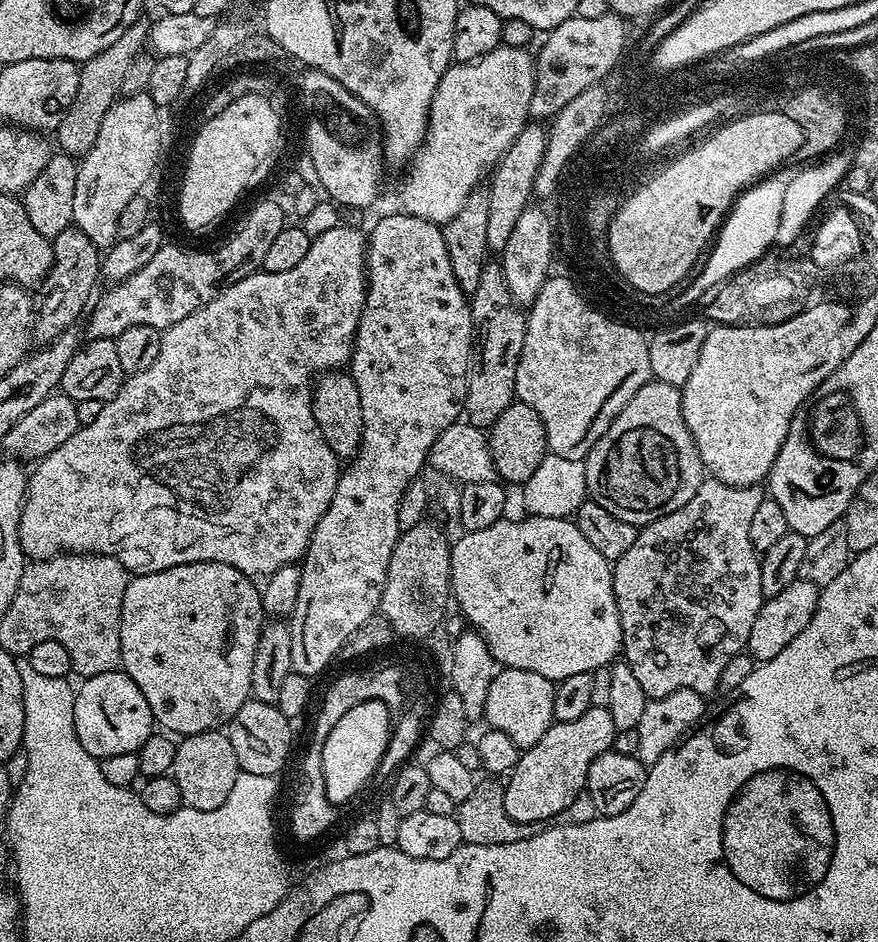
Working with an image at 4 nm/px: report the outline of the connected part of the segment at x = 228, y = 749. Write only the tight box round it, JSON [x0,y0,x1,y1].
[170,730,239,810]

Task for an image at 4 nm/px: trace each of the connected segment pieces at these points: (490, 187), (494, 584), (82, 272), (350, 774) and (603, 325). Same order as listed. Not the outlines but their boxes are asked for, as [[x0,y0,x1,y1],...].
[[486,122,548,253],[450,515,624,682],[32,226,101,346],[322,700,394,806],[516,274,653,460]]

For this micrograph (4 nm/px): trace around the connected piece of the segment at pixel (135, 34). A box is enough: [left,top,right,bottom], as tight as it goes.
[54,14,150,158]

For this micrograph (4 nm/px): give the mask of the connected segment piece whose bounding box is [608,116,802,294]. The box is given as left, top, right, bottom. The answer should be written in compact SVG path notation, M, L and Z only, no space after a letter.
M755 116L755 118L742 118L734 126L726 126L718 134L714 134L714 139L711 142L705 142L704 148L698 150L691 149L689 153L682 153L674 162L674 166L666 166L665 169L657 173L652 180L646 181L644 184L641 184L641 186L637 187L617 209L608 230L608 253L613 256L619 274L640 292L668 294L668 291L670 291L684 275L687 277L689 273L697 267L702 253L709 247L710 241L715 237L726 213L731 209L732 205L735 204L736 197L739 196L745 188L755 184L757 180L777 171L785 162L791 161L796 155L796 153L792 151L792 148L795 148L797 151L801 146L798 125L792 124L792 120L784 120L784 116Z

